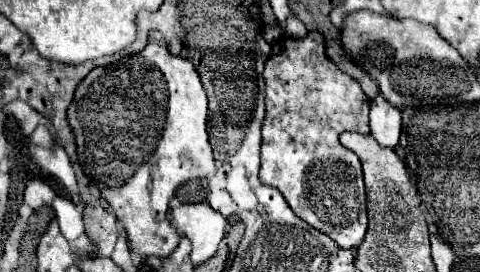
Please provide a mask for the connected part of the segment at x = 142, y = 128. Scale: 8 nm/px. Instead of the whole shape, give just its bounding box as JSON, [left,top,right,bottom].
[67,31,215,255]

